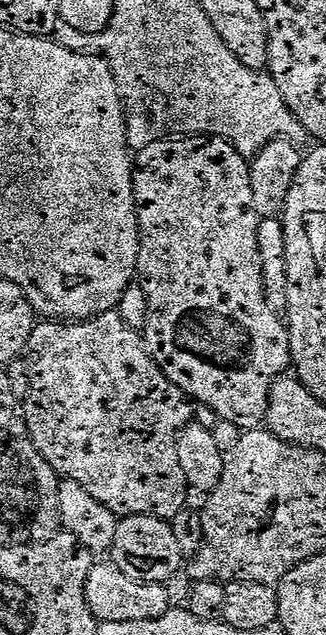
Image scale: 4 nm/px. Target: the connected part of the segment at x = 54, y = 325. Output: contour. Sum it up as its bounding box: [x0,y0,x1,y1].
[24,311,191,514]

